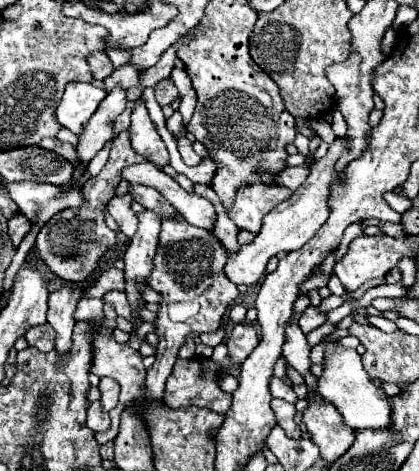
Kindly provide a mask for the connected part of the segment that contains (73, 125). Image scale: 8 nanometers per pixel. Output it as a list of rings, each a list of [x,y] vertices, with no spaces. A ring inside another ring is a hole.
[[[67,83],[63,99],[55,109],[59,123],[79,135],[105,95],[103,89],[91,83]]]

